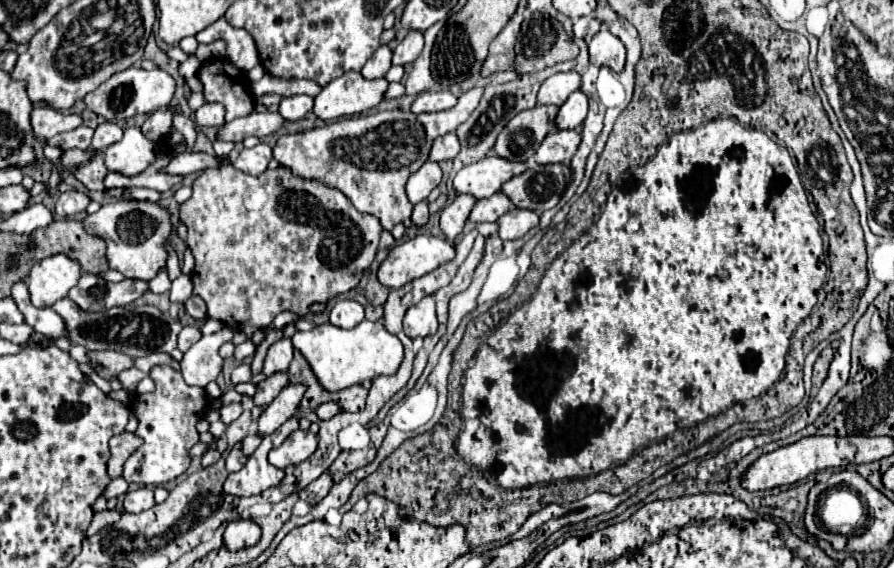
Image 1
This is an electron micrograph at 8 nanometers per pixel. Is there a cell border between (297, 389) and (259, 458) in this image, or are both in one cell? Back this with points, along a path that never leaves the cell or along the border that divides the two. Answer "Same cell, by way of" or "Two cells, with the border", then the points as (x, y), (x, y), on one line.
Two cells, with the border (262, 437), (278, 430), (288, 418), (295, 415)

